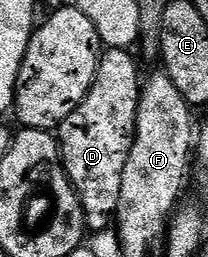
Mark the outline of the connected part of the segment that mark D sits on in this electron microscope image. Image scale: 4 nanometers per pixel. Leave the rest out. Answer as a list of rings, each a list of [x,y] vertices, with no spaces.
[[[109,48],[101,51],[96,64],[96,77],[86,94],[86,98],[70,113],[58,129],[60,141],[60,162],[68,181],[80,200],[84,211],[83,223],[89,224],[96,234],[104,234],[113,227],[118,210],[118,194],[122,194],[122,170],[126,170],[126,158],[130,158],[132,143],[136,137],[136,115],[140,105],[142,75],[131,51],[123,48]]]

